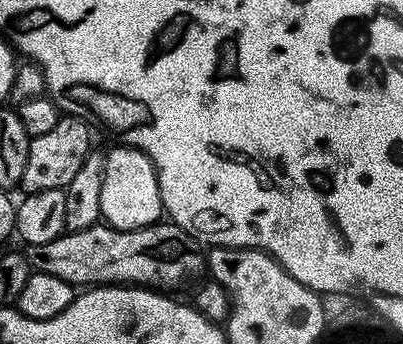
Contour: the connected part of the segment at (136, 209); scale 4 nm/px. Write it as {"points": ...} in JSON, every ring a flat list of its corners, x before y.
{"points":[[132,145,112,146,110,153,104,154,104,173,101,189,101,217,104,224,112,229,142,229,158,224,162,216,161,192,157,169,151,159]]}

